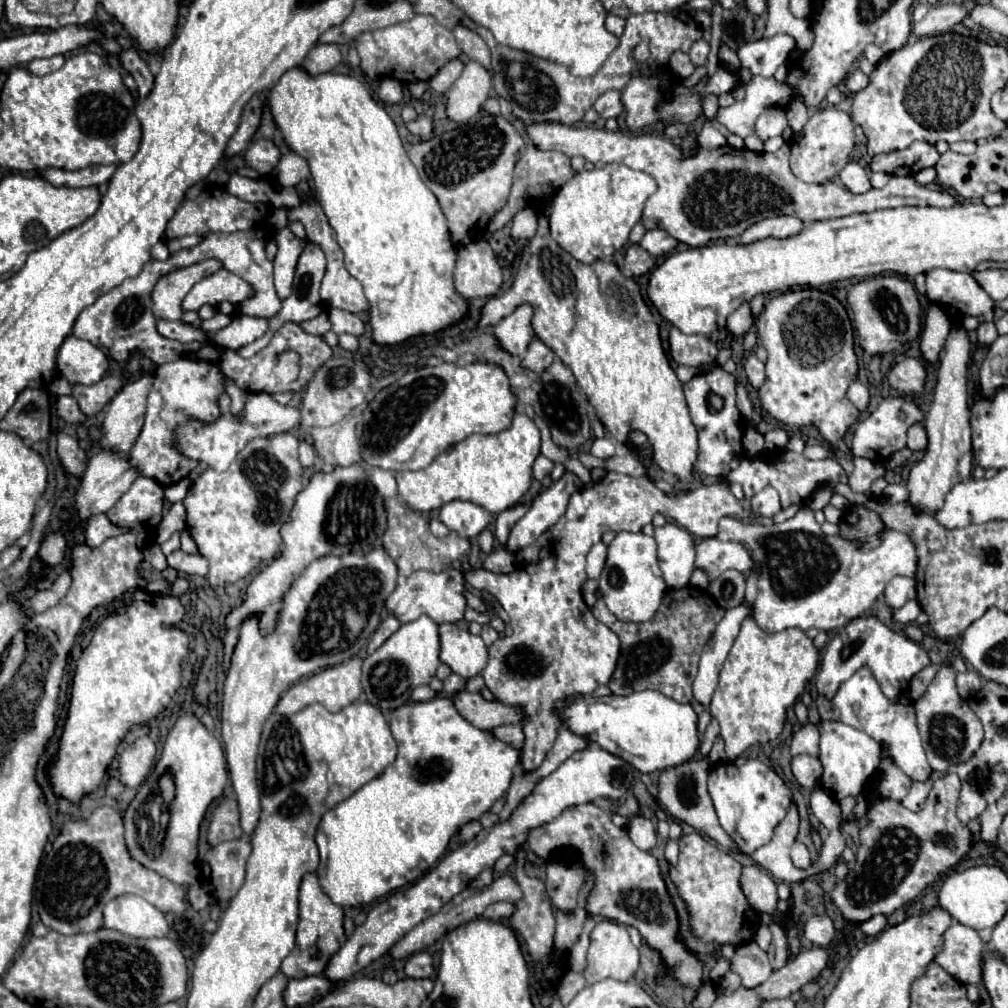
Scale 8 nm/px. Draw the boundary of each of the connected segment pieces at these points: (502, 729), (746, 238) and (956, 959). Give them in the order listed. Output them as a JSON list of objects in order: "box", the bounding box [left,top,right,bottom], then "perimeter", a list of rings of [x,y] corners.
[{"box":[492,726,524,748],"perimeter":[[[496,726],[496,728],[492,728],[492,734],[498,740],[504,740],[506,744],[512,744],[514,748],[524,746],[524,732],[522,732],[520,726]]]},{"box":[740,216,802,244],"perimeter":[[[776,216],[776,218],[766,218],[762,222],[752,224],[742,236],[740,242],[742,244],[750,244],[756,240],[764,240],[764,238],[788,238],[794,236],[796,232],[802,230],[802,222],[796,216]]]},{"box":[936,922,988,1000],"perimeter":[[[954,922],[944,932],[944,948],[936,956],[936,962],[954,976],[960,984],[974,984],[982,990],[982,1000],[988,1000],[980,972],[984,970],[984,940],[980,934],[960,922]]]}]

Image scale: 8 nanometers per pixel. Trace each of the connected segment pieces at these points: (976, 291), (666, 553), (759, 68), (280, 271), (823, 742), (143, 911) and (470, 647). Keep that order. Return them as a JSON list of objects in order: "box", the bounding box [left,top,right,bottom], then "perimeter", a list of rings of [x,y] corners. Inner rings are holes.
[{"box":[926,268,998,330],"perimeter":[[[934,268],[934,270],[926,272],[926,292],[932,302],[936,302],[936,304],[948,308],[952,314],[956,314],[966,330],[976,330],[980,324],[994,321],[994,312],[998,304],[980,288],[980,284],[970,274]]]},{"box":[654,524,696,588],"perimeter":[[[666,524],[654,530],[658,544],[658,562],[668,588],[682,588],[690,582],[696,568],[696,544],[694,538],[676,524]]]},{"box":[738,34,794,78],"perimeter":[[[778,34],[772,38],[746,42],[744,46],[738,48],[738,58],[742,68],[750,70],[750,74],[770,78],[774,76],[776,68],[786,62],[792,48],[794,48],[794,38],[786,34]]]},{"box":[274,228,306,300],"perimeter":[[[282,228],[276,232],[278,254],[274,258],[274,286],[280,300],[290,296],[290,286],[296,270],[296,262],[306,246],[306,240],[294,236],[290,228]]]},{"box":[818,720,882,800],"perimeter":[[[822,720],[818,722],[818,728],[820,728],[820,762],[824,766],[822,772],[824,792],[834,800],[840,800],[840,796],[858,796],[862,792],[866,778],[880,764],[880,750],[882,750],[880,744],[872,740],[868,734],[844,722]]]},{"box":[104,894,168,938],"perimeter":[[[122,894],[104,906],[104,928],[132,938],[160,938],[168,932],[164,914],[136,894]]]},{"box":[440,624,488,678],"perimeter":[[[440,624],[440,660],[462,678],[474,678],[484,670],[488,652],[480,636],[456,624]]]}]

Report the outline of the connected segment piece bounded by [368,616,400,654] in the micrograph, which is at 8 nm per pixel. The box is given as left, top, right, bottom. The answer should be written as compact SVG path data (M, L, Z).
M388 616L388 618L378 626L378 630L372 634L370 644L368 644L368 654L372 654L376 648L380 648L380 644L382 644L386 638L390 638L398 628L400 628L400 620L398 620L396 616Z

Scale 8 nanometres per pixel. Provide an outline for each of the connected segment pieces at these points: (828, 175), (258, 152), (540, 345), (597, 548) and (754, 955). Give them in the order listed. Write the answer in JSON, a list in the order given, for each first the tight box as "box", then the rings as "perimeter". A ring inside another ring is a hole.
[{"box":[790,106,854,184],"perimeter":[[[836,106],[820,108],[812,112],[804,130],[790,142],[790,148],[792,148],[790,168],[796,178],[814,184],[836,180],[844,164],[850,162],[850,154],[854,148],[854,122],[846,112],[838,110]]]},{"box":[246,140,280,174],"perimeter":[[[256,140],[248,150],[246,150],[246,164],[252,166],[258,174],[270,174],[276,164],[280,162],[280,150],[272,140]]]},{"box":[522,338,554,374],"perimeter":[[[534,338],[530,342],[530,346],[528,346],[528,354],[522,360],[522,364],[524,364],[524,368],[540,374],[540,372],[544,372],[552,364],[552,360],[554,360],[554,352],[542,340]]]},{"box":[586,542,606,580],"perimeter":[[[598,542],[592,546],[592,550],[588,554],[588,562],[586,562],[588,578],[596,580],[604,568],[604,562],[606,562],[606,546],[602,542]]]},{"box":[732,940,772,988],"perimeter":[[[750,940],[738,946],[732,958],[732,972],[742,978],[742,984],[746,988],[754,988],[768,980],[768,976],[772,974],[772,966],[768,962],[766,952],[754,940]]]}]

